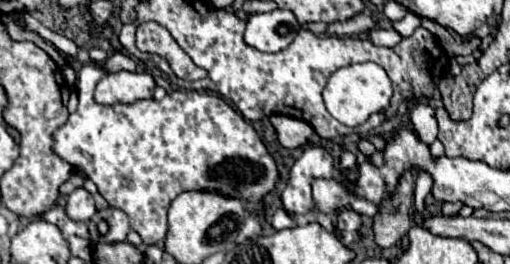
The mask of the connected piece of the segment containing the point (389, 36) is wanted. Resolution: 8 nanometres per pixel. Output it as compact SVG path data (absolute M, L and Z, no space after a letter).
M384 28L368 30L368 38L376 46L386 46L386 48L392 48L392 46L396 46L402 40L402 36L396 30L384 30Z

